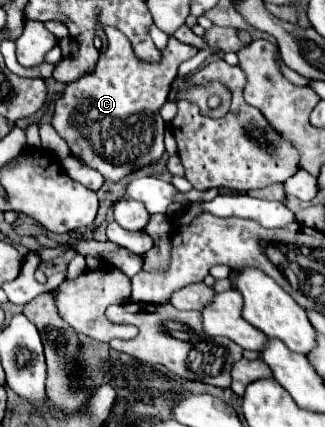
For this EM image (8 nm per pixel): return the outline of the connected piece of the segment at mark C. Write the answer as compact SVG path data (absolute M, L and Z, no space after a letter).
M105 27L103 31L107 47L99 49L95 69L65 85L63 95L55 101L51 125L83 165L97 169L107 181L119 181L163 155L165 121L161 119L159 109L167 101L179 65L197 55L199 49L169 37L169 43L161 51L161 59L149 63L137 59L129 39L121 31L115 27Z

